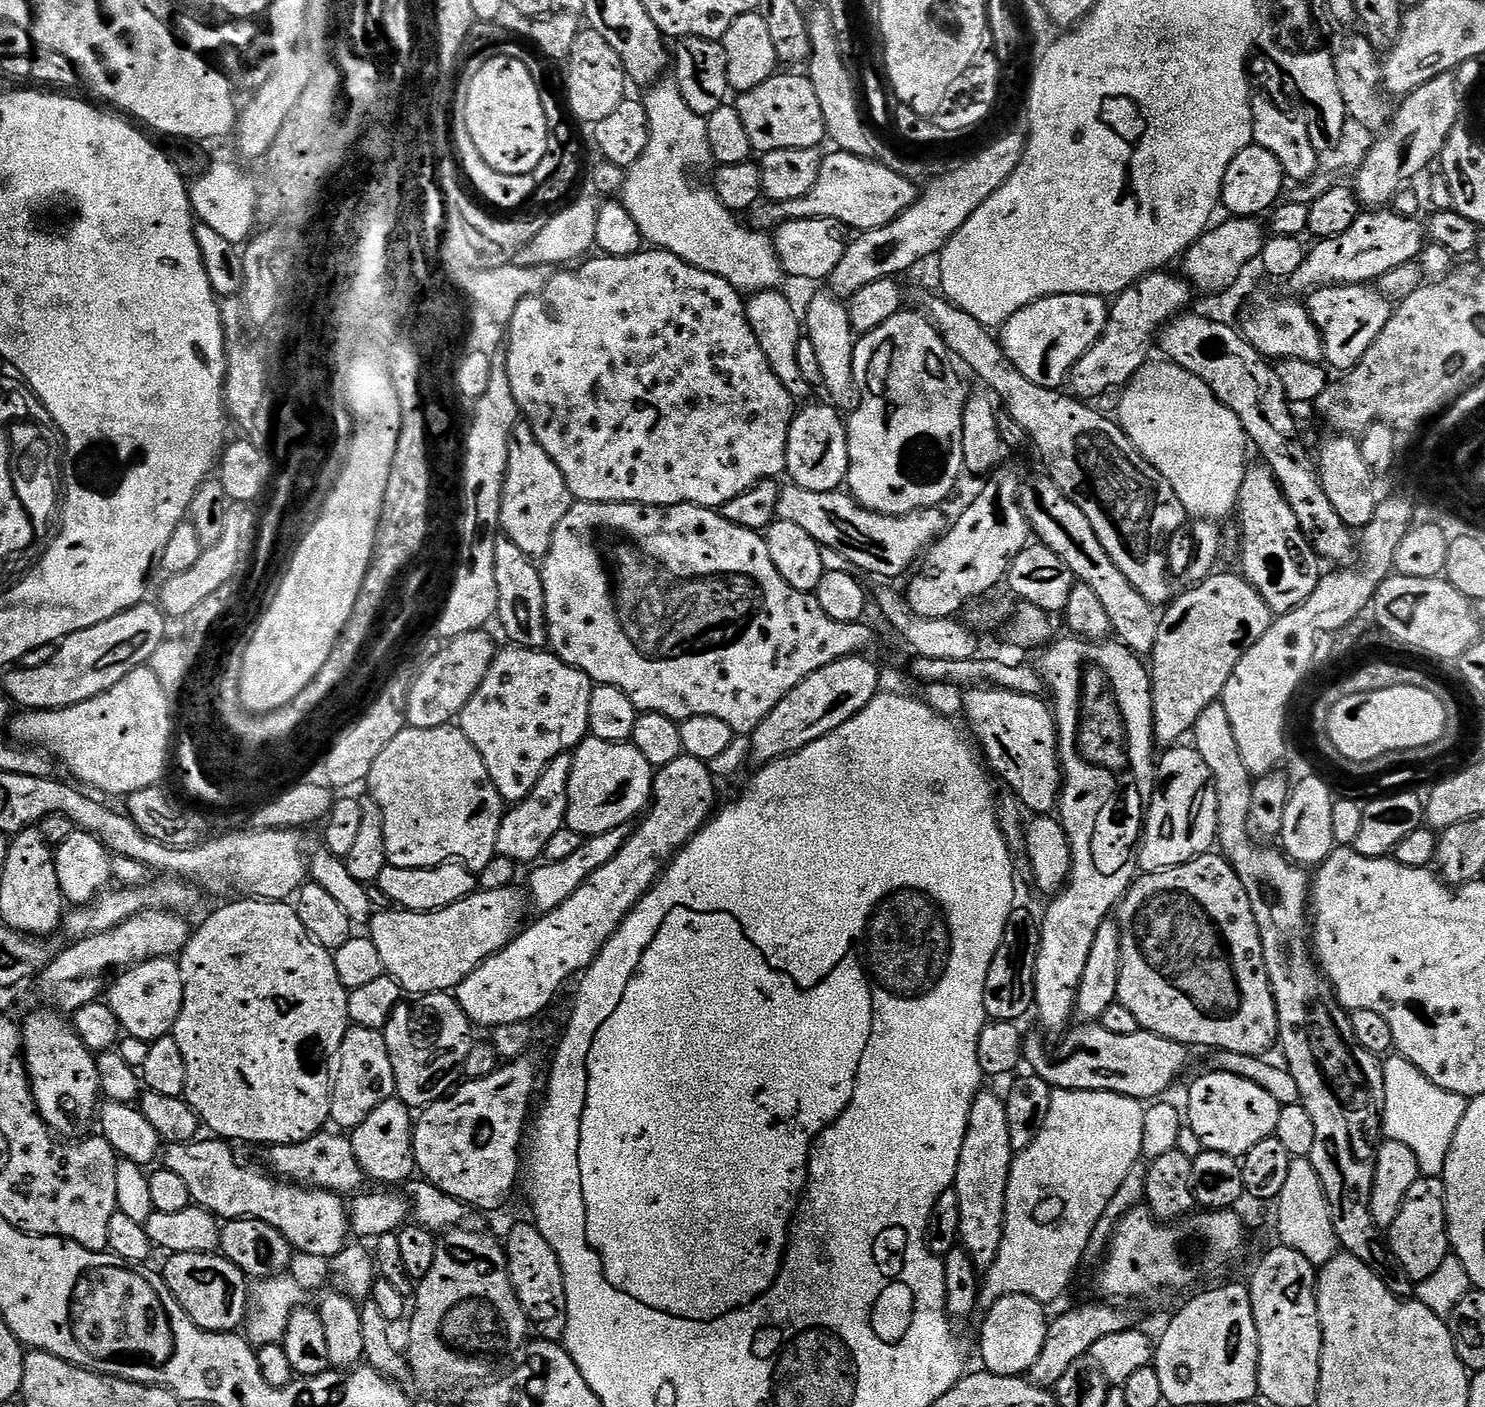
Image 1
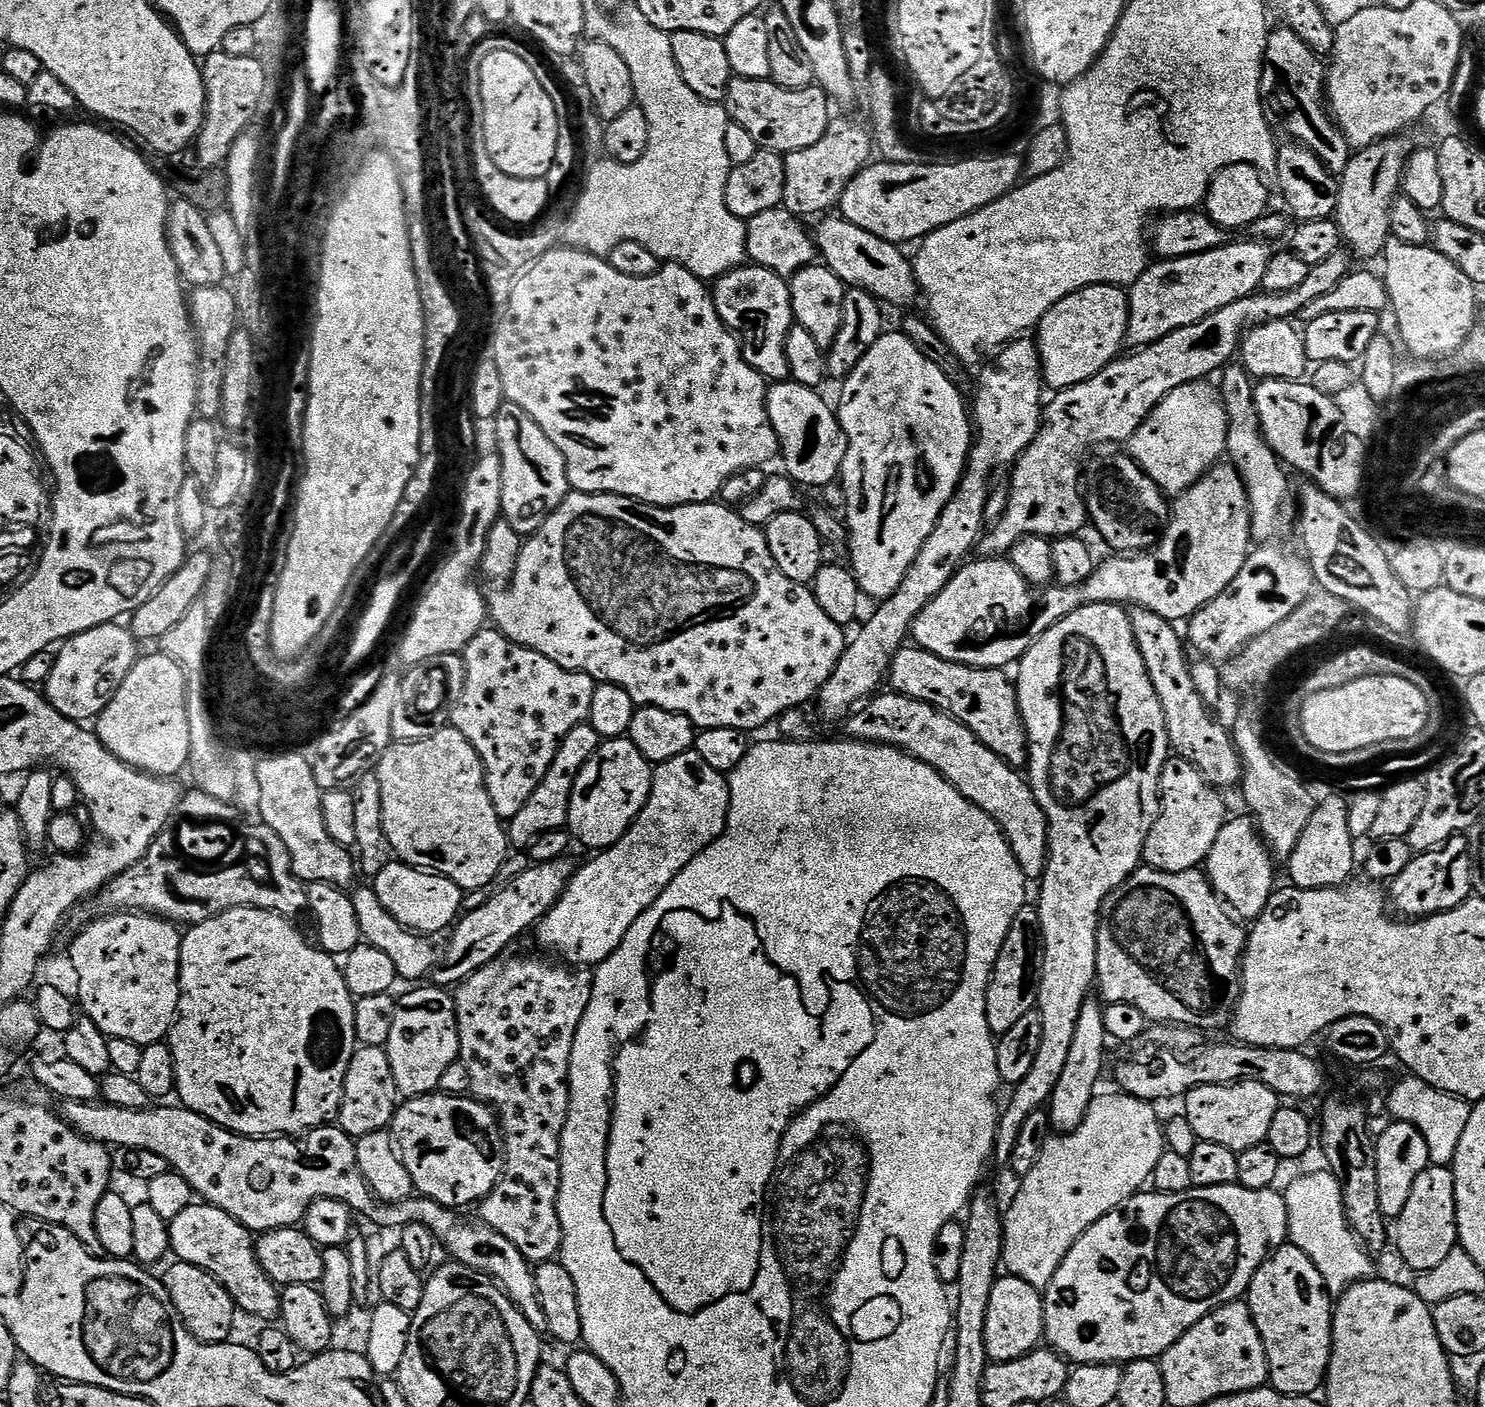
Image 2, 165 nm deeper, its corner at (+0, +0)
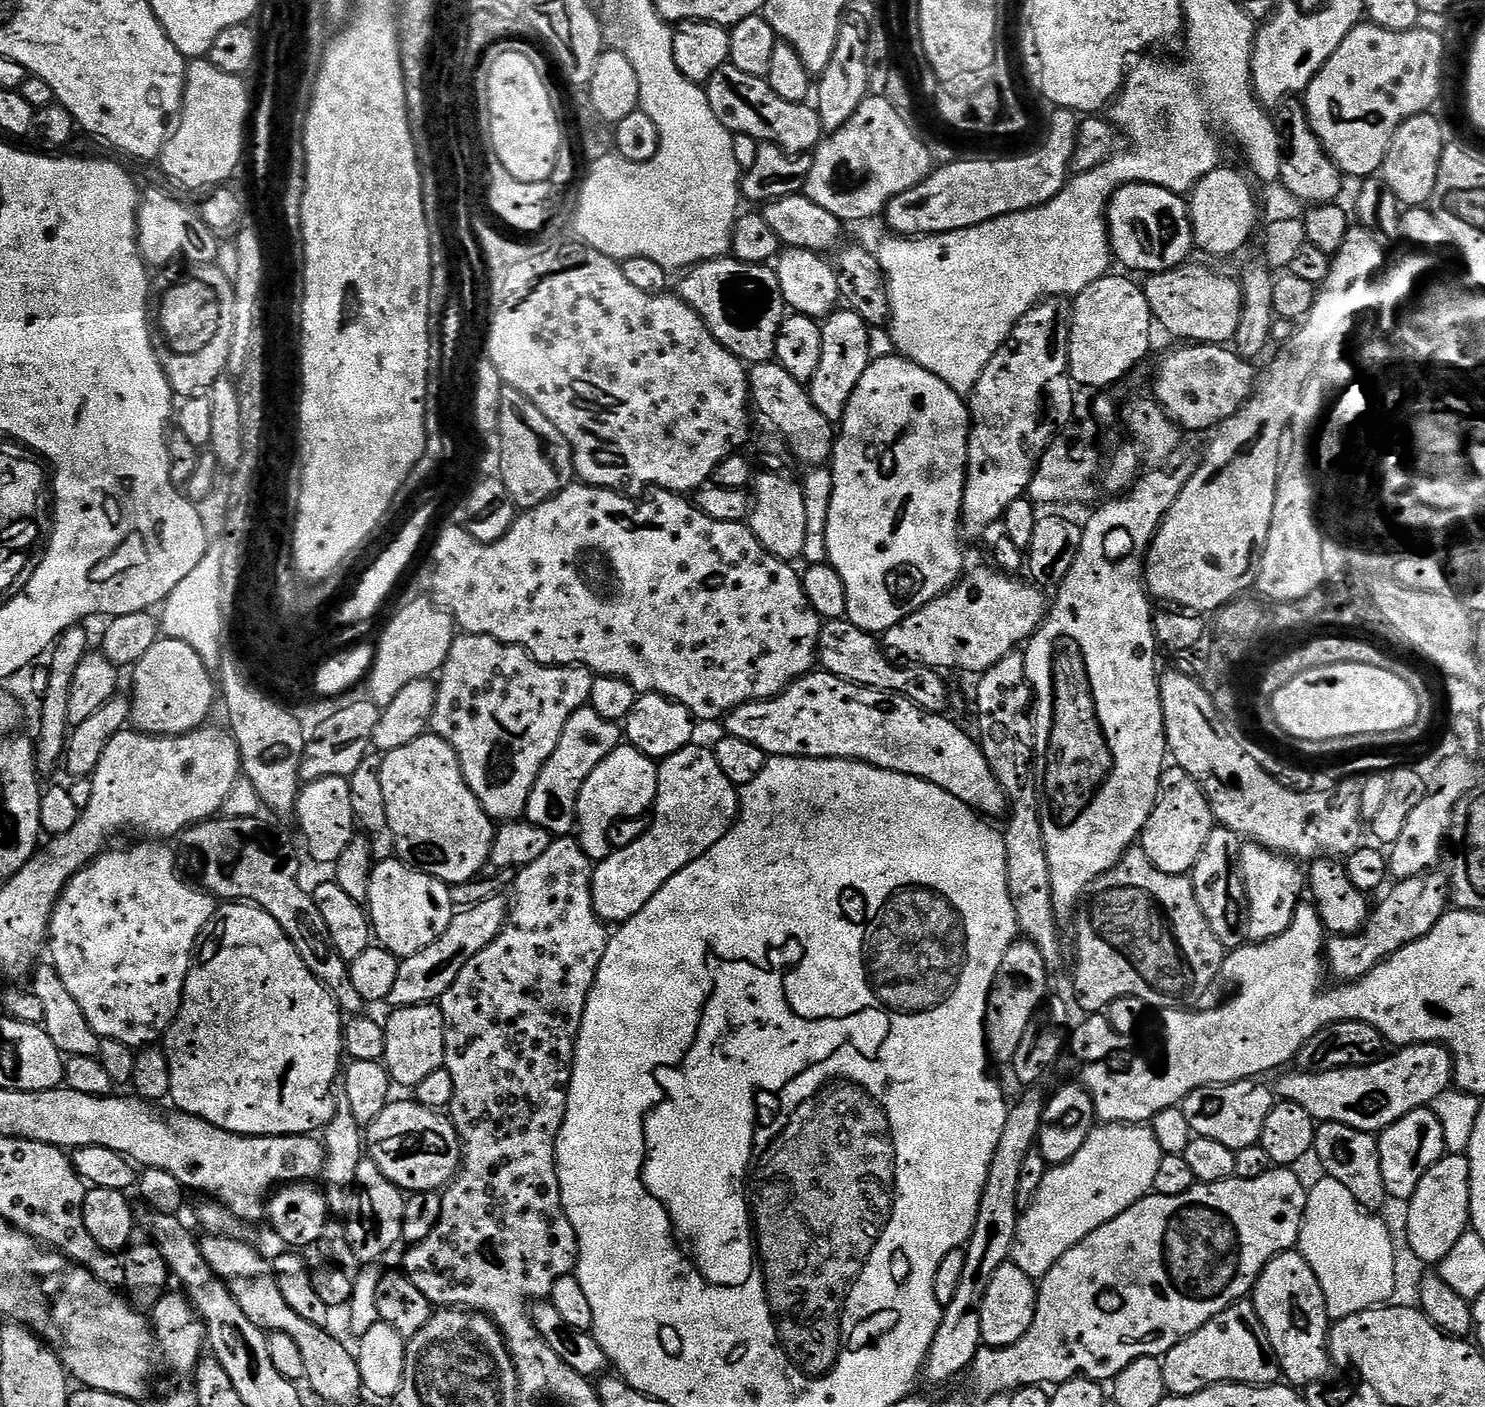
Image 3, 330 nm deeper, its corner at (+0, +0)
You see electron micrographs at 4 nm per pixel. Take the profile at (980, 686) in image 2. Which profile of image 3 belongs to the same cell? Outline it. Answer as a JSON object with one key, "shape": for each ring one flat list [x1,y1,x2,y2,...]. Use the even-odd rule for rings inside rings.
{"shape":[[846,618,842,620,829,620,820,629,816,658,819,667,831,676,856,684,860,688,873,688,879,692,894,692,898,696,906,697,925,712,937,714,947,713,948,688,939,671,934,668,919,666,900,666,895,668,893,661,886,655,881,641,871,632,864,632,854,626]]}

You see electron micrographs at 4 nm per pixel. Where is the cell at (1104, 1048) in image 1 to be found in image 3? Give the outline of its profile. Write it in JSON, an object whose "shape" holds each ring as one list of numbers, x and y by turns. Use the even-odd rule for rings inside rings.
{"shape":[[1410,1044,1361,1068,1329,1072,1285,1071,1274,1092,1280,1100,1293,1100,1317,1122,1344,1123,1354,1130,1379,1134,1398,1118,1432,1105,1438,1094,1453,1087,1452,1056,1442,1044]]}

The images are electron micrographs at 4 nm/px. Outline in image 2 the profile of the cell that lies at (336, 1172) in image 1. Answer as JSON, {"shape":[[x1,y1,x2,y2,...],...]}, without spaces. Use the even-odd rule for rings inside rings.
{"shape":[[66,1100,62,1104,62,1115,70,1127,83,1134,88,1140,97,1140,100,1144,111,1146,113,1149,150,1150,150,1154,158,1154,158,1158,166,1158,169,1169,179,1172,182,1178,186,1178,186,1182,190,1182,193,1193,201,1201,213,1204,218,1210,226,1210,230,1218,246,1226,253,1234,297,1227,303,1221,310,1205,319,1200,341,1200,346,1207,352,1209,353,1213,360,1215,361,1212,366,1219,373,1220,380,1228,399,1230,411,1224,426,1226,426,1230,436,1235,443,1251,445,1248,452,1255,449,1257,455,1263,465,1264,491,1276,504,1289,510,1302,514,1302,514,1306,522,1310,526,1322,530,1322,530,1326,534,1326,537,1332,547,1333,546,1313,542,1310,542,1302,538,1302,538,1286,533,1265,528,1263,522,1250,518,1250,518,1246,510,1242,510,1238,502,1238,498,1230,494,1230,486,1223,471,1224,470,1221,460,1217,463,1215,459,1211,442,1206,419,1194,413,1194,409,1200,403,1200,401,1204,386,1204,377,1200,358,1166,356,1140,346,1135,340,1127,314,1128,303,1138,257,1138,239,1136,237,1132,226,1130,212,1120,207,1120,202,1114,192,1112,183,1106,160,1107,164,1106,122,1109,105,1102]]}

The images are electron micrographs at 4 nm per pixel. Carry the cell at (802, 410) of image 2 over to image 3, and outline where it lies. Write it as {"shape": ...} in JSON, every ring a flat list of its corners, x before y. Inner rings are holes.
{"shape":[[753,364,748,372,750,400,762,414,770,418,779,439,788,443,788,448,807,466,824,466,829,463,834,443,833,425,814,406,805,385,800,384,781,364]]}

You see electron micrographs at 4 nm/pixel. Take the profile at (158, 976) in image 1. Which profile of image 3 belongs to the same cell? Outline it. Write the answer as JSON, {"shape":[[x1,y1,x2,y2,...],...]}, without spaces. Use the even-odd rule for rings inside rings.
{"shape":[[136,842,129,848,116,848,105,850,87,864,60,892,60,900,54,906,52,918,48,921,48,939,52,957,50,963,62,978,66,990,70,990,74,1002,82,1006,82,1014,86,1014,86,1022,95,1030,97,1036,106,1040,117,1040,134,1050,145,1046,152,1046,167,1033,168,1027,176,1021,176,1015,180,1009,180,999,184,993,184,983,188,977,188,970,194,963,194,953,198,948,198,941,204,934,204,928,217,910,218,901,215,896,199,887,191,888,182,877,176,873,176,856,167,848,164,842]]}

